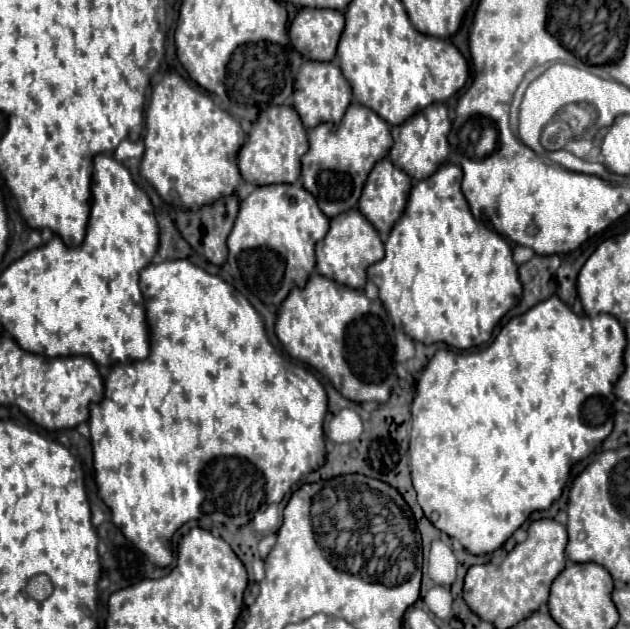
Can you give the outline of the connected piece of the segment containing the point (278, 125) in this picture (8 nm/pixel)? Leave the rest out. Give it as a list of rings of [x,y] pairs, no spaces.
[[[289,105],[269,107],[269,111],[261,111],[261,115],[257,115],[257,123],[251,125],[241,151],[237,151],[237,165],[243,181],[255,187],[271,183],[295,183],[301,175],[301,157],[307,149],[307,133],[297,111]]]

